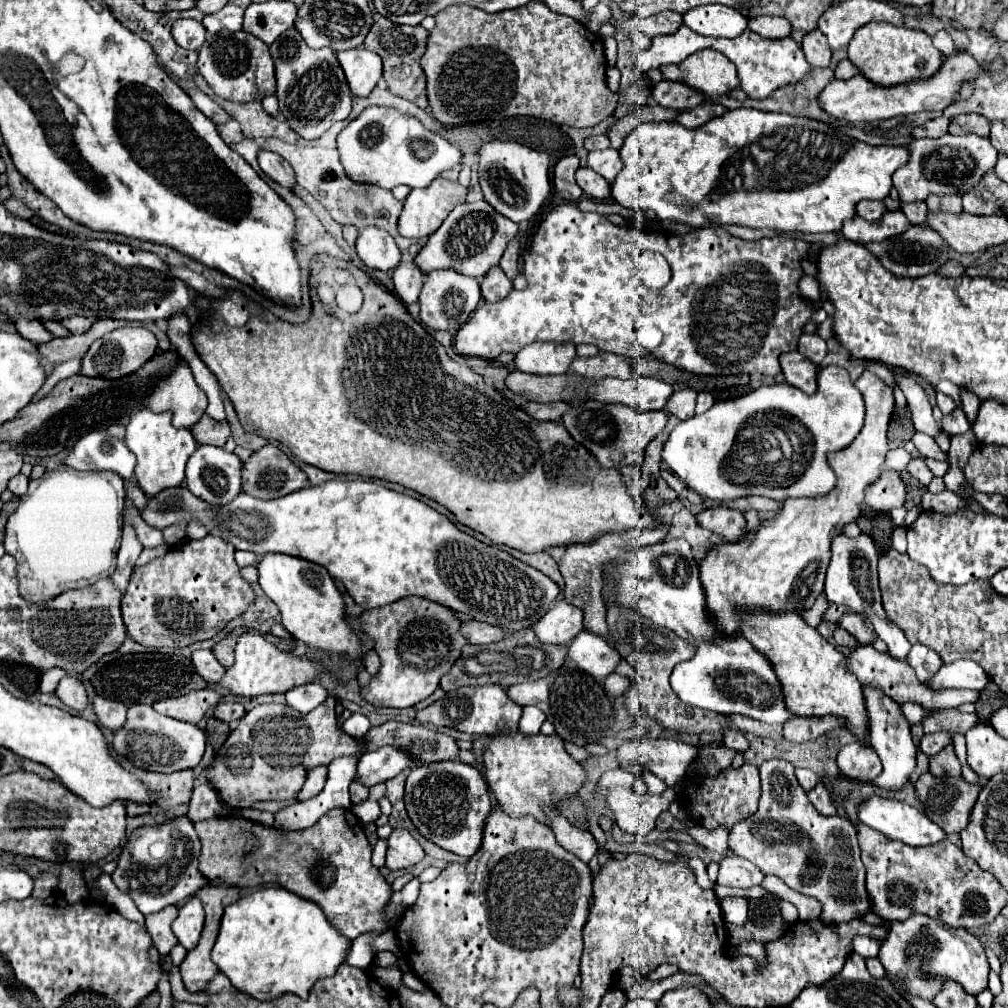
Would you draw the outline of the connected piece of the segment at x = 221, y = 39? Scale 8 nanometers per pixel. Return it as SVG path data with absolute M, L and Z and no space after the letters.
M243 30L207 34L205 44L199 48L197 68L217 96L233 102L263 100L267 94L275 92L275 70L269 56L269 46Z

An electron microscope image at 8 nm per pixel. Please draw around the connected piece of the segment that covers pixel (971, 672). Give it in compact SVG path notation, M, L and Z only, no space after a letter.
M957 660L953 664L943 664L939 674L929 680L931 688L967 688L983 690L989 684L987 672L973 660Z

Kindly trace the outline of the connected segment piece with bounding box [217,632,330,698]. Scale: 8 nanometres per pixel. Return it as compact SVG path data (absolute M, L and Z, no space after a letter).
M245 632L237 640L233 666L225 668L225 676L217 682L217 686L233 692L235 696L245 696L245 698L257 698L263 694L285 694L291 688L313 682L318 675L319 666L322 666L326 673L330 672L330 669L317 660L305 656L299 658L293 652L279 650L275 644L267 642L261 634Z

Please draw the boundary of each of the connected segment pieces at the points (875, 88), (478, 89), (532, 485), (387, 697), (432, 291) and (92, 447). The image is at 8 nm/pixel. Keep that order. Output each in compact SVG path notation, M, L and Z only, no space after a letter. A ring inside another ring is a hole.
M955 50L953 54L943 58L943 64L941 64L941 68L935 76L929 76L929 78L923 78L923 80L911 80L911 82L897 84L897 86L887 86L887 88L871 82L863 74L857 74L851 80L845 80L845 82L843 80L833 80L821 92L819 104L831 116L835 116L839 120L847 120L847 122L885 120L885 118L903 116L903 114L917 114L917 112L923 112L923 110L941 112L947 106L951 106L953 102L959 100L961 88L965 84L975 86L975 82L981 76L1001 74L1003 70L1005 70L1005 58L1003 56L997 56L995 60L991 60L987 64L987 62L977 62L967 50Z
M531 2L519 10L489 14L465 4L449 6L435 16L437 26L429 34L421 66L427 76L427 98L435 120L445 126L501 120L509 116L535 116L573 128L597 126L615 112L619 94L607 88L607 58L601 34L589 32L571 16L551 12L543 2Z
M353 268L353 276L355 276L355 282L363 294L361 308L357 312L343 312L343 310L337 312L335 308L325 306L319 298L315 298L313 316L303 326L293 326L285 320L279 320L265 308L259 315L249 314L245 300L250 298L240 292L229 292L227 298L223 298L223 300L211 300L211 304L215 306L215 322L211 322L211 326L197 324L193 328L193 342L195 342L195 348L201 354L203 362L207 362L207 368L217 376L223 392L233 402L239 422L247 432L259 434L263 438L275 438L277 442L285 444L299 462L311 464L315 468L335 472L335 474L359 474L365 478L381 478L381 480L397 482L405 488L411 488L411 490L419 492L421 496L427 496L427 498L443 504L447 510L451 510L455 514L459 524L465 524L471 530L487 536L493 544L505 544L505 546L515 548L525 554L545 552L553 546L591 544L591 542L599 540L603 534L621 534L621 532L635 530L635 528L657 528L659 526L655 516L641 512L637 508L627 486L621 482L621 474L617 470L599 468L595 458L581 444L577 444L571 438L571 434L565 430L565 426L561 426L557 422L539 422L539 420L531 418L525 410L513 406L503 394L495 392L493 386L485 384L481 374L451 360L447 356L445 348L421 324L417 324L409 316L407 308L401 302L397 302L391 292L383 290L383 286L375 284L365 272L361 272L357 268ZM579 460L585 462L587 468L585 470L569 470L569 464L575 464Z
M419 596L403 598L373 610L363 610L359 616L359 624L361 630L375 640L373 648L381 658L379 672L371 676L371 682L367 686L361 688L361 698L373 704L375 708L411 708L417 702L431 696L439 688L441 676L451 670L451 666L459 660L463 646L469 644L461 632L461 620L455 616L451 608L439 602L429 602Z
M433 270L427 274L423 290L419 294L421 322L429 328L447 330L455 334L463 326L463 322L467 322L471 312L477 308L479 300L481 300L481 290L475 278L459 274L455 270Z
M103 430L83 436L65 462L75 470L109 470L123 480L133 478L135 468L135 456L127 450L123 440L117 440Z

